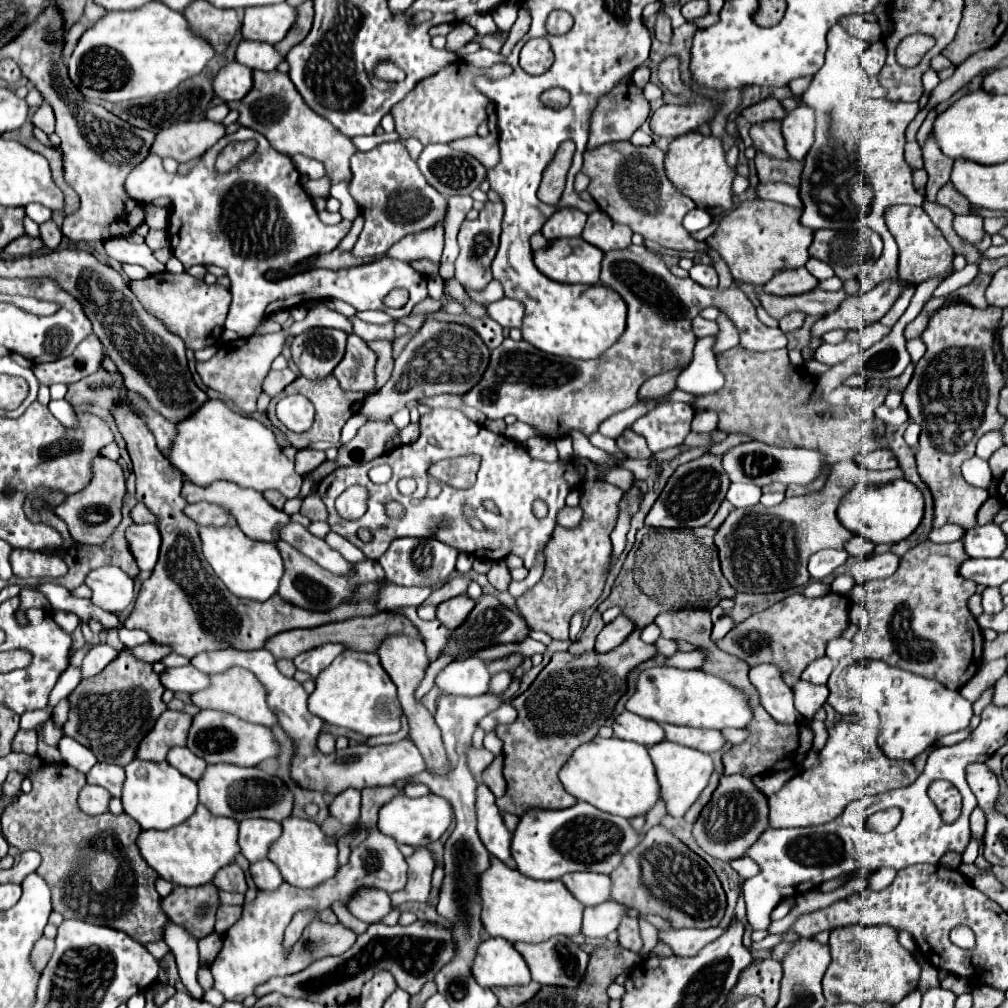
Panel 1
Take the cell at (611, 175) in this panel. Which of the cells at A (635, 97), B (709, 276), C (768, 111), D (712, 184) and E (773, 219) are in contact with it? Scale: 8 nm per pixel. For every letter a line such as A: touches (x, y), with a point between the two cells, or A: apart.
A: touches (607, 143)
B: touches (717, 274)
C: apart
D: touches (673, 184)
E: touches (722, 259)

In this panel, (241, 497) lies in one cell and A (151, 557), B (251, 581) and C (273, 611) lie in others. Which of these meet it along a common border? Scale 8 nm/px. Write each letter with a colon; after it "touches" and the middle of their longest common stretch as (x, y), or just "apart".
A: apart
B: touches (250, 536)
C: touches (181, 493)

